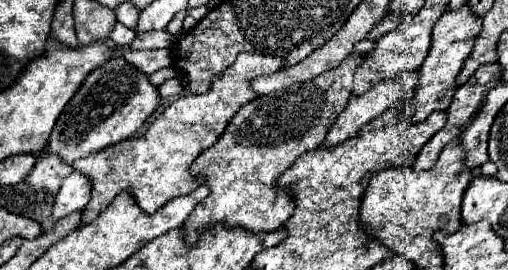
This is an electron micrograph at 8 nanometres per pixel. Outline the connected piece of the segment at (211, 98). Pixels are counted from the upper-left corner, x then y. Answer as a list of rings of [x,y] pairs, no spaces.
[[[243,52],[237,56],[235,64],[213,82],[213,88],[207,94],[189,94],[169,104],[165,112],[161,112],[149,126],[145,136],[127,138],[109,146],[107,150],[99,150],[87,158],[77,160],[73,170],[89,176],[93,182],[91,200],[83,210],[83,222],[95,220],[99,212],[105,210],[123,190],[129,190],[135,196],[139,208],[147,214],[157,212],[171,198],[195,190],[203,180],[191,174],[193,160],[217,142],[217,136],[225,132],[225,126],[233,120],[241,106],[257,98],[257,92],[251,90],[251,80],[263,74],[273,74],[283,66],[283,58]]]

